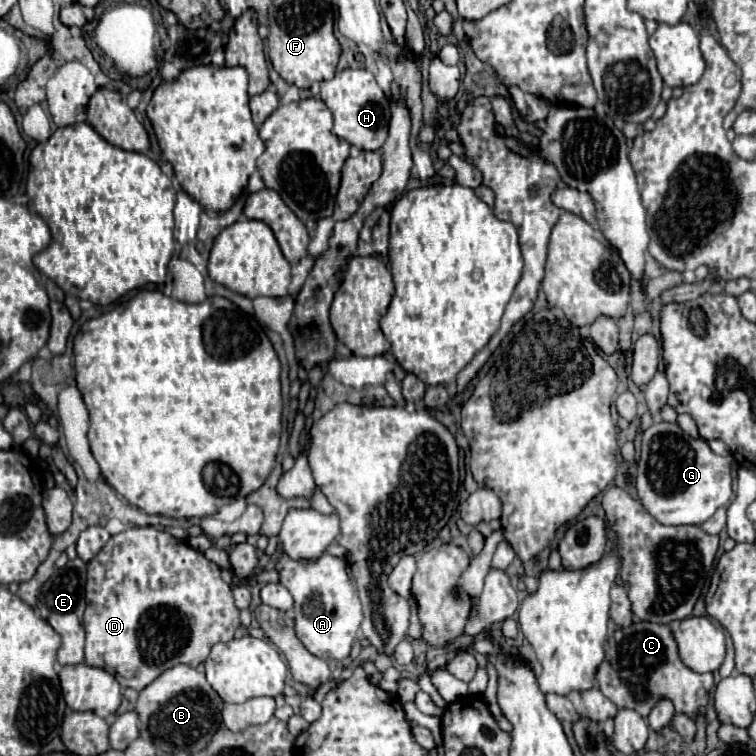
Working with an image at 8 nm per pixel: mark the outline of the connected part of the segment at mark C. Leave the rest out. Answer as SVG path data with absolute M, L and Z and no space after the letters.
M632 622L628 628L618 628L606 644L606 658L596 674L600 692L618 708L632 708L648 718L656 700L672 700L676 714L686 714L696 720L700 708L708 704L708 694L714 686L710 672L692 672L682 664L678 646L670 626L652 622Z

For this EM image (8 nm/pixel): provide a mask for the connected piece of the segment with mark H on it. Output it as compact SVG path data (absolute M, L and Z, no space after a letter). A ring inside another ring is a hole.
M342 70L332 80L320 82L322 100L334 114L332 132L360 150L380 150L388 136L390 102L368 70Z

